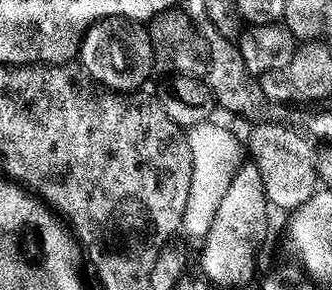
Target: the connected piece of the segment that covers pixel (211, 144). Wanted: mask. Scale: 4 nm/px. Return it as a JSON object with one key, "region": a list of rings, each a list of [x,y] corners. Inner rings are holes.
{"region":[[[217,120],[188,127],[187,133],[191,148],[191,192],[187,192],[187,208],[183,208],[180,233],[203,240],[207,236],[207,228],[211,228],[211,220],[215,220],[219,200],[223,200],[231,180],[243,165],[243,142],[227,127],[220,126]]]}

